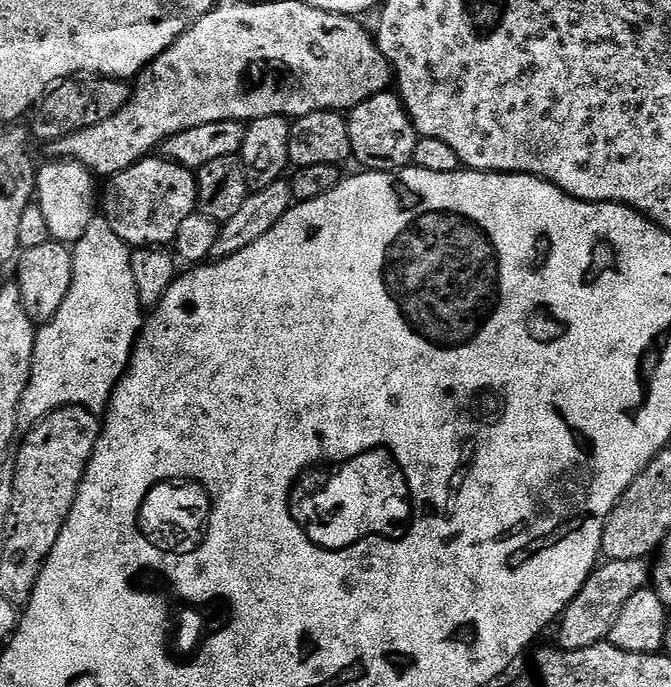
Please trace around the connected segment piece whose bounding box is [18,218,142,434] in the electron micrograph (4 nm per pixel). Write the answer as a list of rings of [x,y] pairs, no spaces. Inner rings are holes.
[[[95,218],[87,227],[86,234],[71,245],[71,250],[70,290],[62,306],[58,306],[58,314],[43,321],[36,333],[30,378],[18,406],[18,429],[24,434],[52,412],[66,406],[82,406],[91,412],[103,413],[112,399],[112,391],[128,370],[132,349],[136,347],[136,337],[140,335],[142,305],[138,298],[138,286],[134,286],[134,270],[130,270],[133,249],[122,242],[114,230],[110,230],[110,222]]]

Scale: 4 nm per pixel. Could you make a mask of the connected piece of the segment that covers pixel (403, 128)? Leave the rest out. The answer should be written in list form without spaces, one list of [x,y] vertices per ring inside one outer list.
[[[395,91],[379,92],[374,98],[366,98],[346,116],[350,130],[350,146],[352,147],[352,160],[360,163],[361,169],[370,172],[399,172],[401,168],[409,167],[415,158],[415,146],[418,133],[408,116],[408,109],[404,107],[403,100]]]

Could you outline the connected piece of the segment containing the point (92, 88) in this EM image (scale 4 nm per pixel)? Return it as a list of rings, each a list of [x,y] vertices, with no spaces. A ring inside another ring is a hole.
[[[106,76],[91,78],[69,78],[59,81],[51,90],[44,93],[35,109],[36,117],[30,123],[33,137],[41,136],[45,142],[61,140],[64,136],[74,134],[78,130],[86,130],[90,126],[98,126],[98,122],[106,122],[122,106],[126,106],[130,88],[123,80],[114,80]]]

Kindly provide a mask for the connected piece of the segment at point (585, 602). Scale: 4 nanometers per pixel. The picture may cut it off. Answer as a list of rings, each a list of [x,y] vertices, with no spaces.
[[[647,559],[604,560],[597,563],[586,578],[582,590],[578,590],[576,597],[564,608],[564,615],[559,617],[559,647],[566,652],[573,652],[605,643],[618,614],[622,614],[622,606],[626,606],[626,602],[630,602],[638,590],[649,587],[649,584],[650,564]]]

